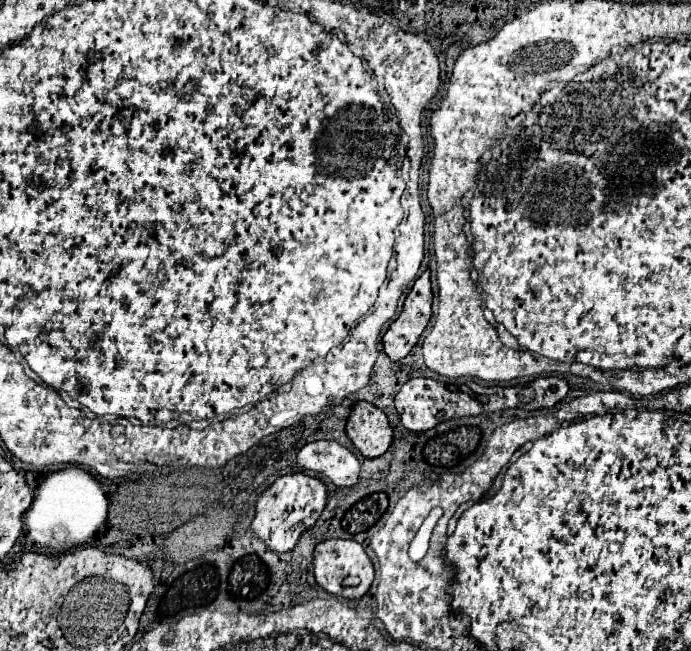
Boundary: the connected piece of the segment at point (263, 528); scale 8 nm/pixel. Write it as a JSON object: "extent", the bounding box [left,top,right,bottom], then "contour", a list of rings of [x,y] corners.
{"extent":[251,472,327,552],"contour":[[[303,472],[287,474],[277,478],[277,482],[259,496],[251,528],[273,552],[289,552],[295,548],[299,536],[319,520],[325,504],[327,486],[319,478],[311,478]]]}

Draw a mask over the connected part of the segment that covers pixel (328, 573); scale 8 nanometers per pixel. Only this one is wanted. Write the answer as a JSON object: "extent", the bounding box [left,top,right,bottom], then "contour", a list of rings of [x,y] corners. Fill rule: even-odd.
{"extent":[315,540,373,598],"contour":[[[325,540],[321,544],[317,544],[315,548],[315,580],[317,584],[327,590],[333,596],[341,596],[341,598],[361,598],[367,594],[367,590],[373,584],[373,562],[369,560],[365,548],[355,542],[355,540]],[[347,576],[357,576],[359,584],[357,586],[345,586],[343,580]]]}

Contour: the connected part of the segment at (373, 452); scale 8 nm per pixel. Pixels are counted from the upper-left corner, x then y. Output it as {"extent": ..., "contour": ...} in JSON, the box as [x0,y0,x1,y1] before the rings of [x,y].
{"extent":[345,402,393,458],"contour":[[[369,402],[355,404],[345,430],[353,446],[365,458],[377,458],[385,454],[393,442],[393,430],[385,412]]]}

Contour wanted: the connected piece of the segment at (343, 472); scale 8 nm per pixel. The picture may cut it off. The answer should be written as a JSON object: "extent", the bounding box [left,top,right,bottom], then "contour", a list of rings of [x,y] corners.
{"extent":[297,440,361,488],"contour":[[[333,440],[305,444],[297,454],[297,464],[327,476],[337,488],[355,486],[361,468],[357,458],[345,446]]]}

